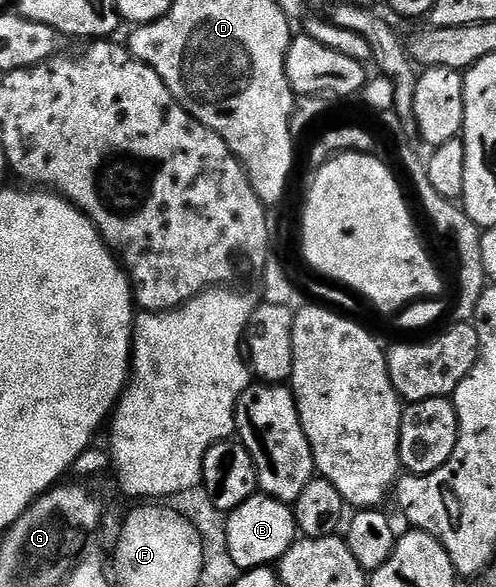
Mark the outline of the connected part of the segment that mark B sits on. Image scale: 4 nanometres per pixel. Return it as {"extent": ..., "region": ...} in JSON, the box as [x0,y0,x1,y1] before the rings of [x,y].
{"extent":[226,493,300,569],"region":[[[261,493],[254,494],[248,501],[244,501],[244,505],[229,512],[226,527],[228,551],[236,565],[242,569],[277,564],[300,535],[293,510],[280,500]]]}

